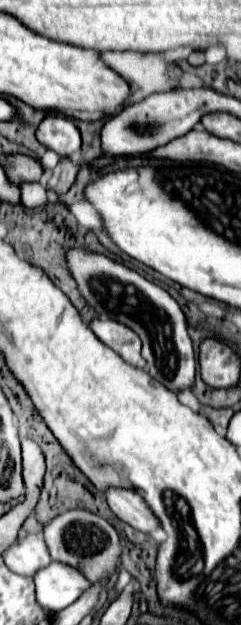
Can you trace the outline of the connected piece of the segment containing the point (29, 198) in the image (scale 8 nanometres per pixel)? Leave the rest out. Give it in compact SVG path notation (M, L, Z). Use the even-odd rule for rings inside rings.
M34 182L34 184L22 184L22 186L20 186L20 192L22 192L22 204L24 204L26 208L46 206L46 202L48 202L46 188L44 188L40 182Z

